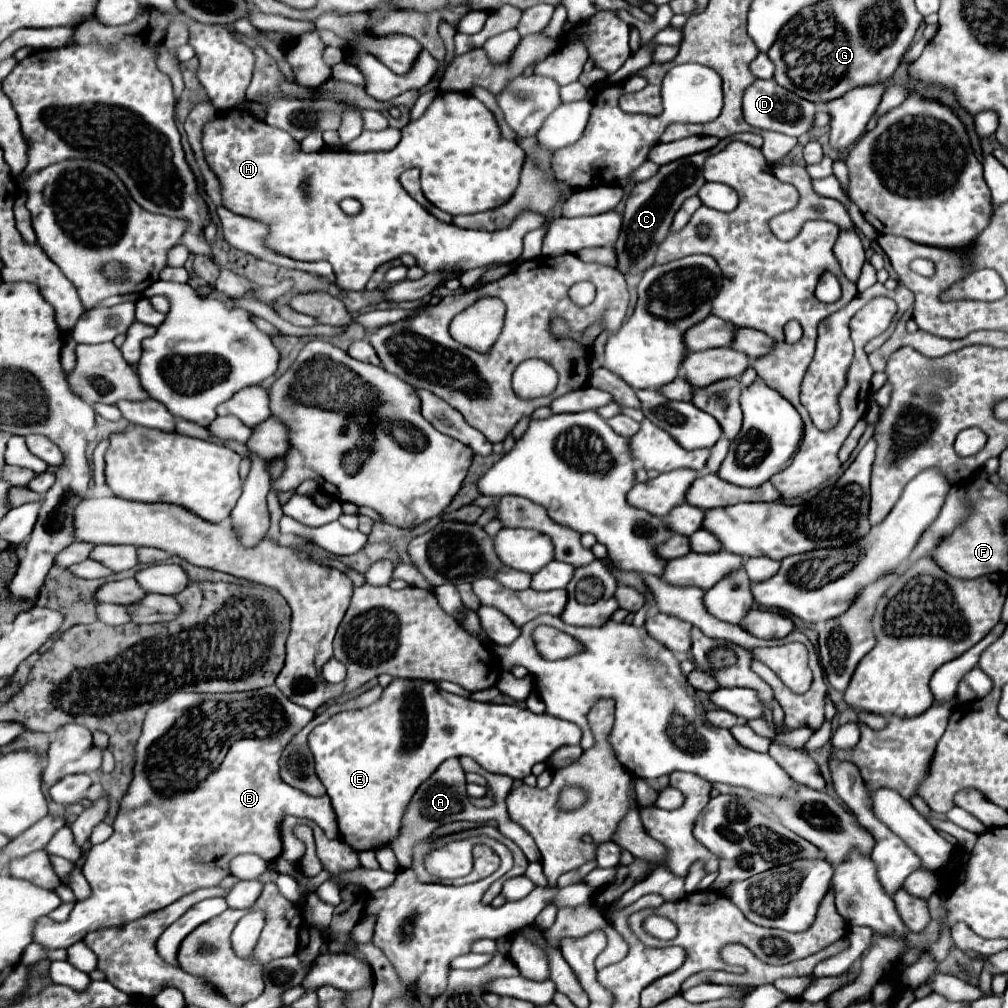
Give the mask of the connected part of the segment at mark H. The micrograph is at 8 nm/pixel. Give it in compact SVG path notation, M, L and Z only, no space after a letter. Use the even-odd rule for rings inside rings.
M442 91L418 121L412 121L402 129L402 139L392 151L302 153L300 143L294 141L282 129L270 127L264 121L256 121L256 117L250 117L244 111L238 113L234 109L222 113L204 127L202 145L208 165L220 179L226 209L270 225L268 247L272 247L274 251L300 261L330 261L336 273L336 285L340 289L362 291L372 273L382 263L398 259L404 253L412 253L418 259L418 267L422 267L426 273L468 271L494 263L514 263L520 259L520 243L524 235L532 229L544 227L548 223L546 215L540 215L536 211L524 211L516 217L516 221L512 221L508 229L500 229L496 233L460 229L452 223L442 223L440 219L432 217L432 213L428 213L418 201L414 201L398 181L402 171L406 171L408 167L418 167L422 191L426 199L438 209L450 215L470 215L496 209L504 205L508 197L512 197L520 179L520 169L524 165L524 151L520 149L520 145L500 137L502 135L496 125L496 119L482 101L478 101L470 93ZM344 197L354 197L362 203L362 211L356 217L350 217L340 209L338 203Z

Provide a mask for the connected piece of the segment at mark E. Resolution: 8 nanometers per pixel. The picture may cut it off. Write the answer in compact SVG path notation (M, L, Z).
M394 679L382 693L382 697L366 709L344 711L312 729L308 737L310 751L314 755L314 769L332 799L332 807L338 815L340 837L352 849L368 851L390 845L400 835L402 817L410 805L416 789L450 757L470 755L490 773L502 773L512 779L524 779L532 767L546 761L556 749L564 745L578 745L582 731L578 725L550 717L546 713L536 715L530 709L506 703L478 703L460 695L446 693L432 681L420 679Z

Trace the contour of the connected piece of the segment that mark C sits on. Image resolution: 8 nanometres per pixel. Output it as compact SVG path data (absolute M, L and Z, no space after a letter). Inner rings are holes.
M716 149L668 163L668 165L660 167L660 171L654 177L650 177L642 183L636 183L632 187L630 197L624 207L624 215L622 215L622 219L624 219L622 229L614 243L614 251L616 251L616 259L618 259L616 269L620 273L638 275L656 263L656 249L658 249L660 241L664 241L664 237L670 233L670 225L672 225L676 211L688 197L696 195L700 191L700 187L706 183L704 175L700 175L700 173L702 173L706 157L712 153L716 153Z

